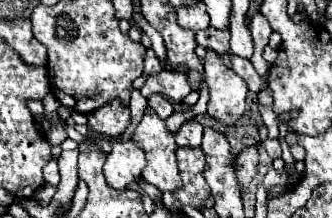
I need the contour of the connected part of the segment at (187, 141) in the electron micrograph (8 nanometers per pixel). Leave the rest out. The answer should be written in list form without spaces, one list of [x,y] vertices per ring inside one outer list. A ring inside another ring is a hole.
[[[189,119],[175,133],[175,141],[179,147],[199,147],[201,135],[203,135],[203,125],[197,119]]]

